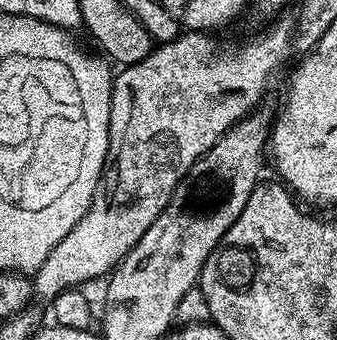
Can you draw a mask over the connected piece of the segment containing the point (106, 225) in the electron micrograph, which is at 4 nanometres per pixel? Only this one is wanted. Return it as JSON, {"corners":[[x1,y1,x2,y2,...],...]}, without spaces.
{"corners":[[278,16,267,26,270,27,263,34,258,34,255,38,248,39,247,42,217,42,214,39,217,37,211,36,206,32,186,32,176,40,155,45,150,54,144,56,144,60,140,60,131,66,123,66,113,75,110,88,108,152,106,153,106,163,102,169,102,178,98,181,92,204,88,208,88,212,84,212,80,224,76,224,76,228,72,228,72,232,68,232,68,236,64,236,64,240,60,240,60,244,56,244,56,248,52,248,52,252,48,252,48,260,44,260,44,264,40,264,40,268,34,271,32,285,35,299,46,298,46,300,52,300,65,290,85,287,85,282,90,282,93,278,103,277,102,279,105,279,122,263,124,256,128,256,128,252,132,252,132,248,136,248,140,236,144,236,144,232,148,232,148,228,152,228,156,216,160,216,160,212,164,212,164,208,174,197,175,190,183,185,182,177,185,179,189,175,190,169,198,163,198,159,202,158,214,147,216,140,220,140,220,136,224,136,224,132,228,132,228,128,235,126,241,118,246,117,261,103,258,101,261,100,262,93,265,92,266,85,270,82,270,77,285,64,286,57,292,54,292,35,295,23,291,19,289,22,286,16]]}

